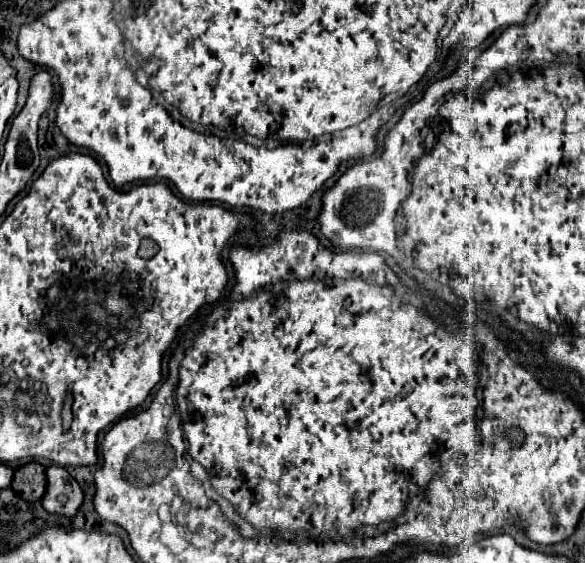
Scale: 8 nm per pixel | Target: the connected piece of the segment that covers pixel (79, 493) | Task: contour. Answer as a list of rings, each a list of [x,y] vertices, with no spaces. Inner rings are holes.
[[[47,466],[45,474],[47,474],[47,490],[41,498],[43,508],[47,512],[63,514],[67,518],[75,516],[83,502],[83,490],[79,488],[79,484],[61,466]]]

